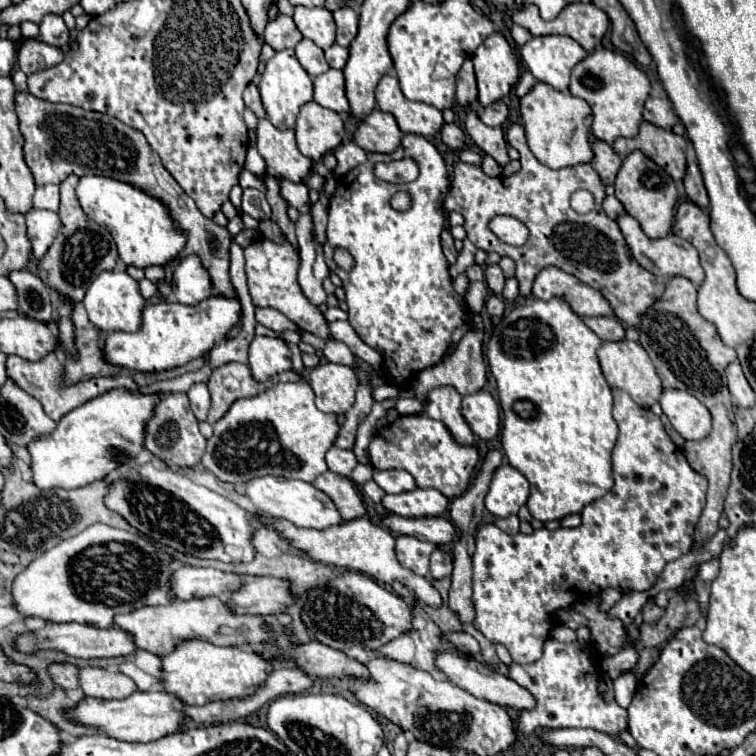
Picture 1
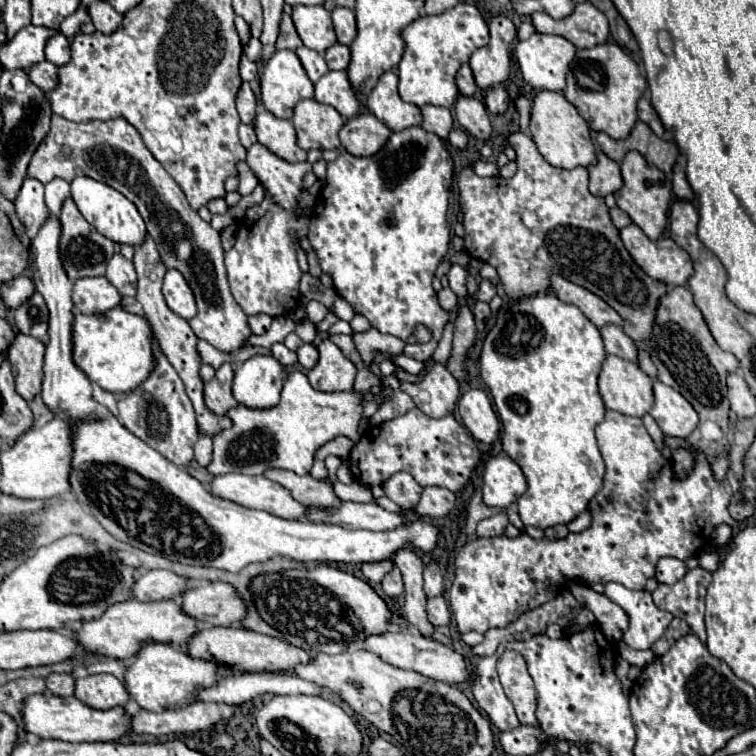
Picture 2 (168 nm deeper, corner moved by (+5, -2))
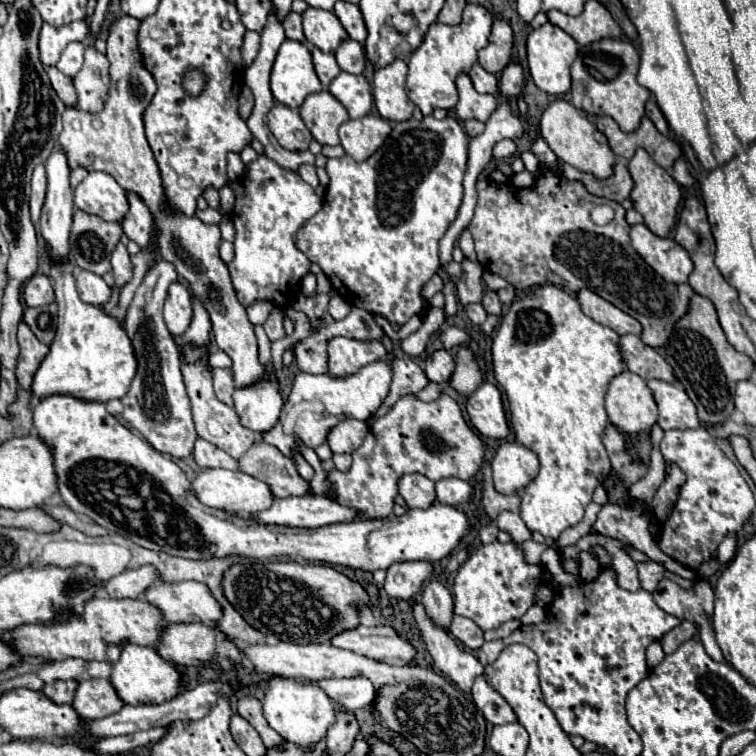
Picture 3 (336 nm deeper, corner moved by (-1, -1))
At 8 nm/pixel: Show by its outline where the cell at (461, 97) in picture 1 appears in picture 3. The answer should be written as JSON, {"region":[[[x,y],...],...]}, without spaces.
{"region":[[[474,64],[468,72],[474,88],[480,92],[480,94],[494,94],[498,90],[498,80],[494,74],[486,72],[480,64]]]}

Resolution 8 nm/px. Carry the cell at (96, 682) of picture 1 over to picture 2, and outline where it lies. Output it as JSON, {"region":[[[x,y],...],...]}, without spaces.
{"region":[[[88,675],[76,679],[76,699],[92,709],[112,709],[128,703],[128,691],[124,691],[124,683],[114,675]]]}

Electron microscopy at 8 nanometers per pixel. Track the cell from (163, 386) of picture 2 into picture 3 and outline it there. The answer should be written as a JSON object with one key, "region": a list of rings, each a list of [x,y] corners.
{"region":[[[164,258],[146,274],[144,282],[138,286],[134,300],[126,312],[126,332],[134,342],[134,350],[138,356],[138,372],[130,384],[128,394],[122,398],[124,412],[122,418],[134,426],[158,452],[170,454],[174,458],[188,458],[194,450],[194,442],[198,438],[194,430],[190,398],[186,394],[186,386],[180,372],[180,358],[174,336],[166,330],[162,318],[162,304],[166,298],[166,290],[170,282],[178,280],[178,272]]]}

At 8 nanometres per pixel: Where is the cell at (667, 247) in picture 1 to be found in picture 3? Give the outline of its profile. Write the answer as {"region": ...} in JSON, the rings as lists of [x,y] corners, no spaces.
{"region":[[[644,224],[632,226],[630,238],[632,238],[634,250],[666,282],[672,282],[672,284],[688,282],[688,276],[694,270],[694,262],[690,260],[688,252],[682,246],[678,246],[676,240],[658,238]]]}

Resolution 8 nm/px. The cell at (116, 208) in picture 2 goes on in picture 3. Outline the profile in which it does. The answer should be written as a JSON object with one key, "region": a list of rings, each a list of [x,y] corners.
{"region":[[[90,172],[74,190],[74,204],[88,214],[118,224],[130,210],[126,190],[106,172]]]}

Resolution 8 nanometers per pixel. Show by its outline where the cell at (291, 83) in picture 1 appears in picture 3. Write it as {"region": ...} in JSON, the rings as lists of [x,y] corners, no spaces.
{"region":[[[284,40],[272,68],[270,88],[274,98],[292,110],[298,110],[308,94],[322,90],[306,44]]]}

